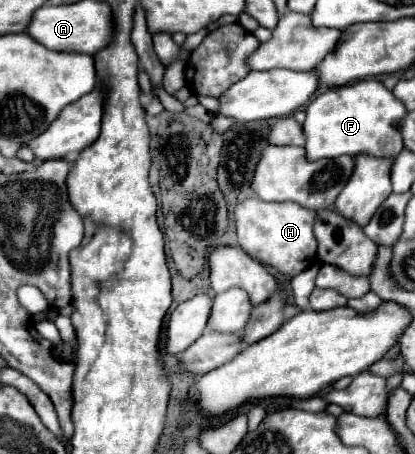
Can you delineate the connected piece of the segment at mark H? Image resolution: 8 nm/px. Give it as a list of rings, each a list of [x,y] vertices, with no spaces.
[[[251,197],[247,201],[239,201],[239,205],[235,207],[235,227],[239,245],[243,245],[243,249],[247,249],[247,253],[257,261],[267,263],[289,277],[299,275],[315,263],[317,241],[313,235],[313,223],[315,211],[289,201],[267,203],[259,197]]]

